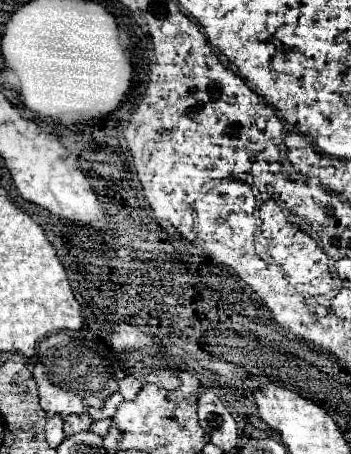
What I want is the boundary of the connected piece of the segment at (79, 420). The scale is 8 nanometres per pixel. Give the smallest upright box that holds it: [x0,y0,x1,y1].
[65,414,93,434]

